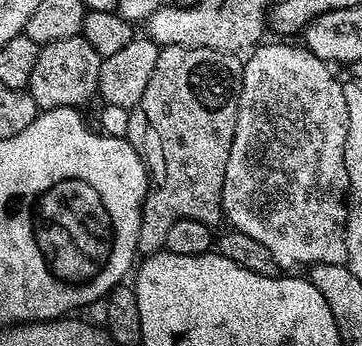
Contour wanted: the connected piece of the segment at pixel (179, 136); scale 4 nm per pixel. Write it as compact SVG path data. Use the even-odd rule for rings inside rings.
M162 47L157 52L155 73L143 89L143 97L128 112L129 144L141 155L149 177L149 189L141 206L141 232L137 235L145 253L162 250L167 229L180 219L213 225L222 218L221 205L188 203L184 195L221 195L227 157L235 137L237 106L241 96L243 63L236 54L215 48ZM193 83L193 87L189 87ZM197 91L225 91L225 107L209 111L201 107Z

